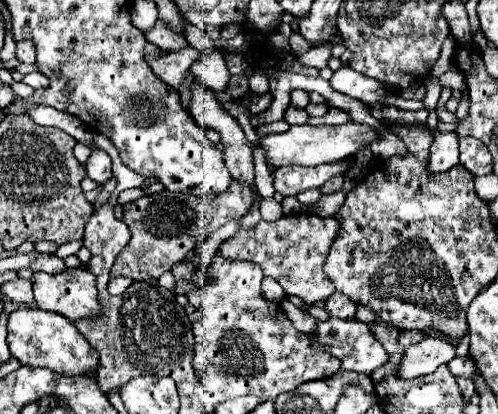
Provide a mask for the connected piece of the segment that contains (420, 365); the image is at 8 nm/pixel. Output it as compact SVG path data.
M426 337L420 343L408 347L398 375L402 379L428 375L436 371L436 367L440 367L442 363L452 361L454 357L456 357L456 345L452 341L438 339L438 337Z

